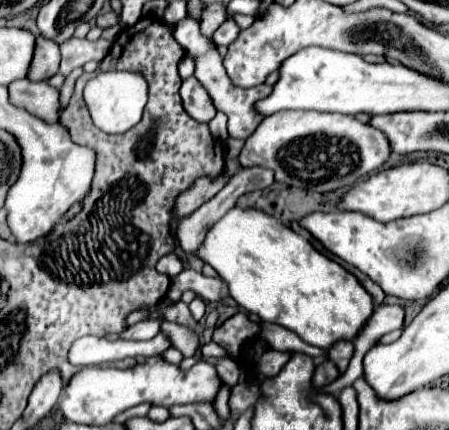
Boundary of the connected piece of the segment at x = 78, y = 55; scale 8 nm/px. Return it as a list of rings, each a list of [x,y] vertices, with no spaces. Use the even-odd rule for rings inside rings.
[[[71,38],[67,44],[61,44],[61,68],[59,72],[67,76],[73,68],[87,64],[89,60],[103,60],[107,52],[111,50],[113,42],[107,42],[103,38],[89,42],[87,38]]]

